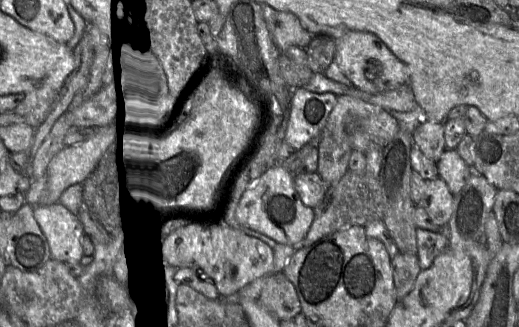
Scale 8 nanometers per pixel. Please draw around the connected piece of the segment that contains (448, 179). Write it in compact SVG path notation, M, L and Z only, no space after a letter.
M446 149L437 162L438 175L452 194L458 194L470 179L473 170L456 149Z

